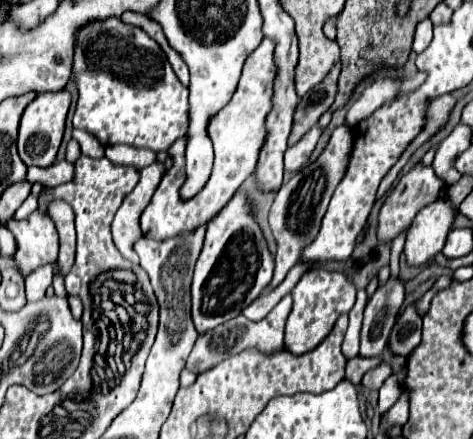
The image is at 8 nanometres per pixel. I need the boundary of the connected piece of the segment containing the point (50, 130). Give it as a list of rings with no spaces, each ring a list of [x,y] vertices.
[[[58,91],[58,93],[40,93],[26,109],[20,121],[20,135],[18,135],[18,153],[20,159],[26,165],[38,165],[38,167],[48,167],[54,163],[62,133],[64,133],[64,121],[66,113],[70,107],[70,93],[68,91]]]

